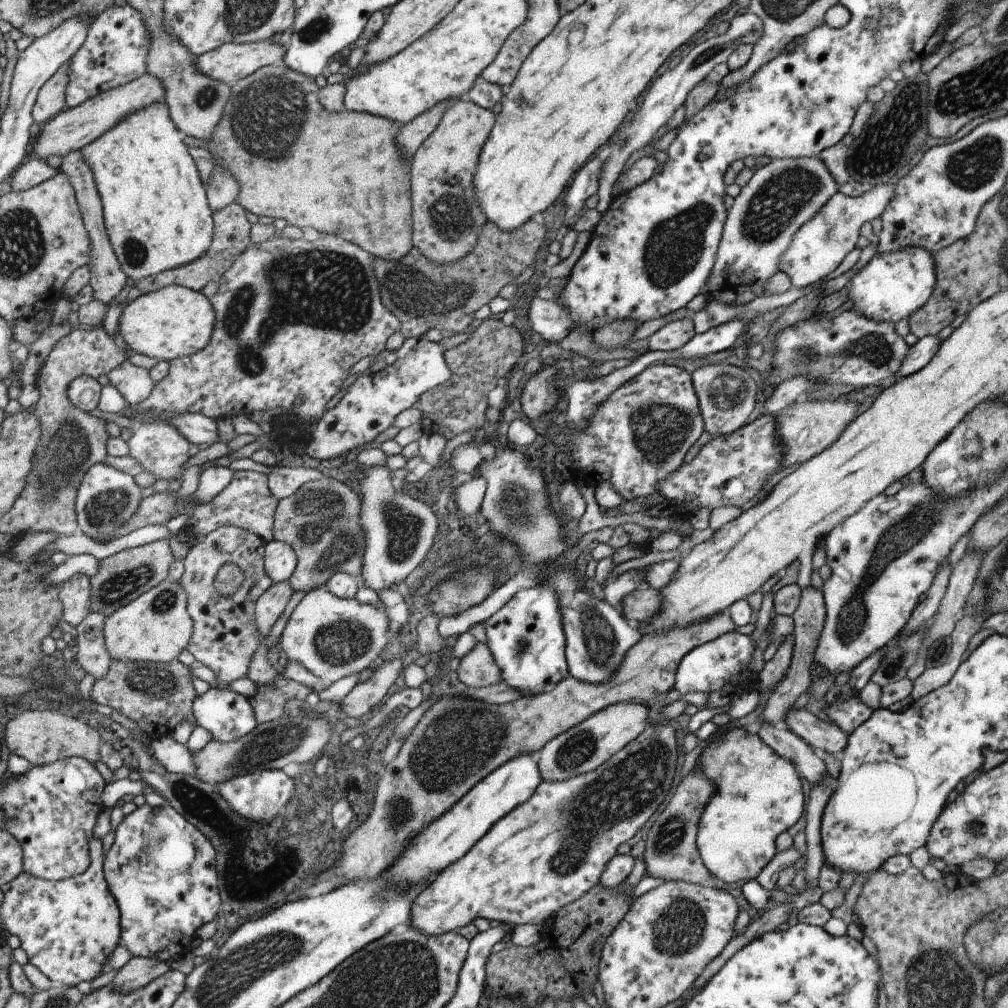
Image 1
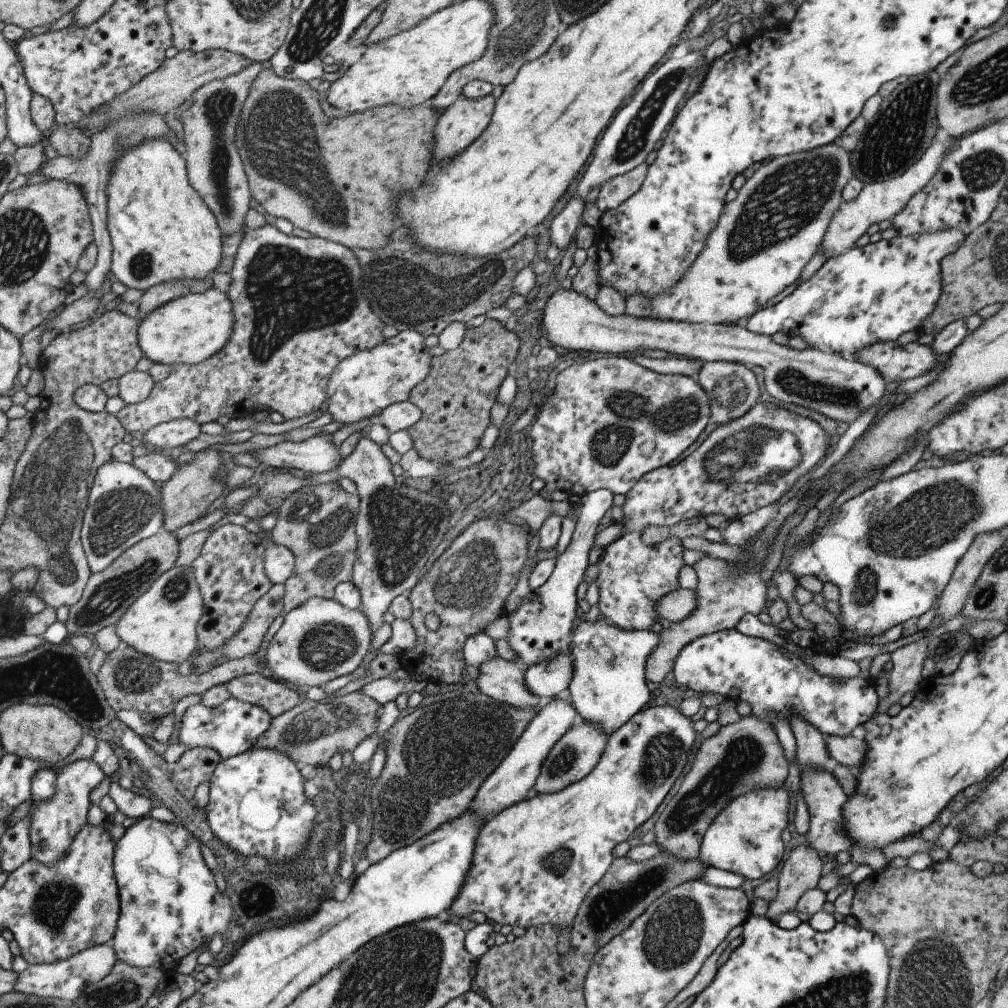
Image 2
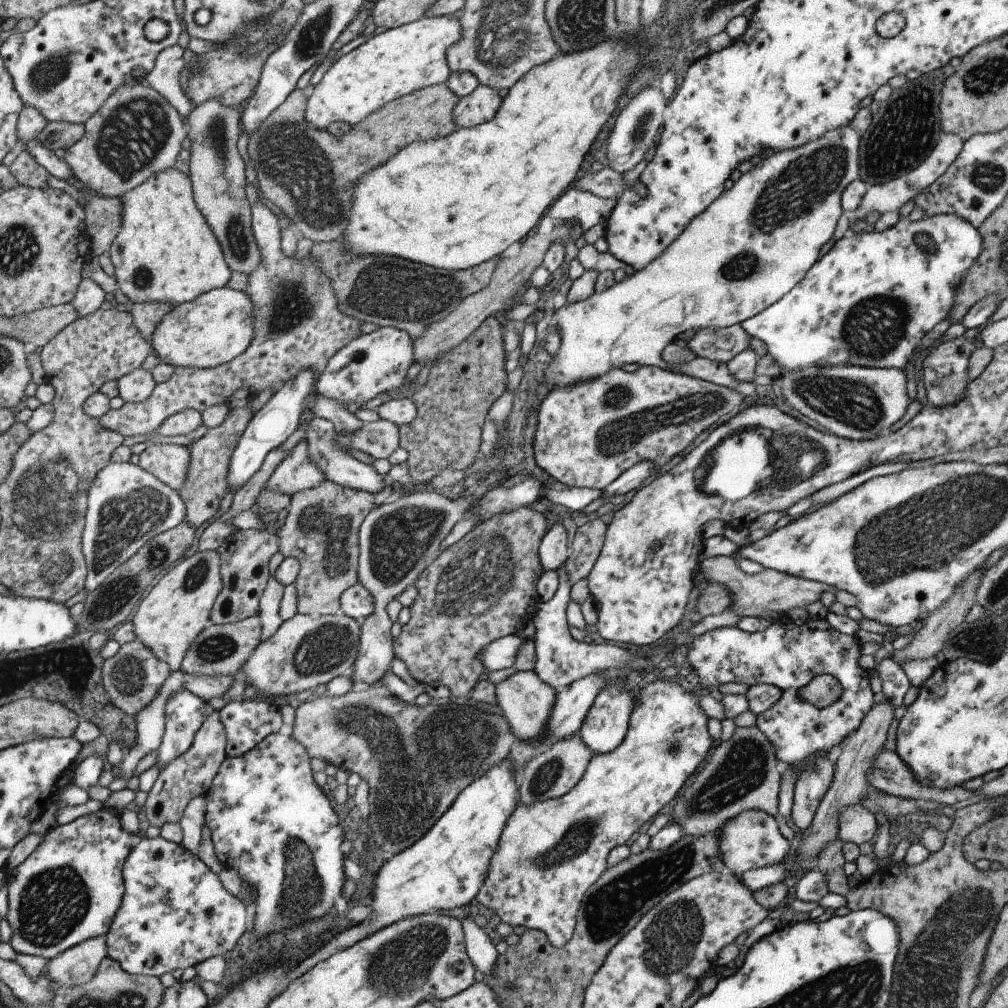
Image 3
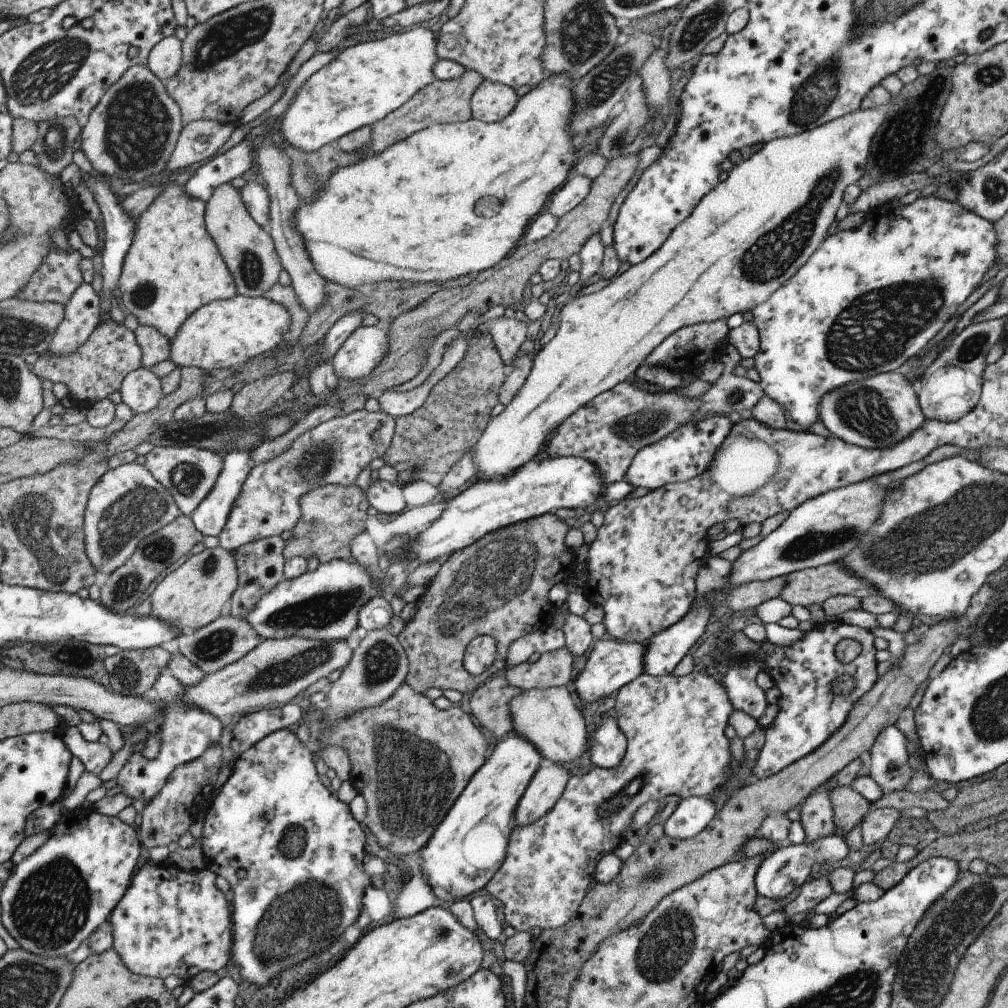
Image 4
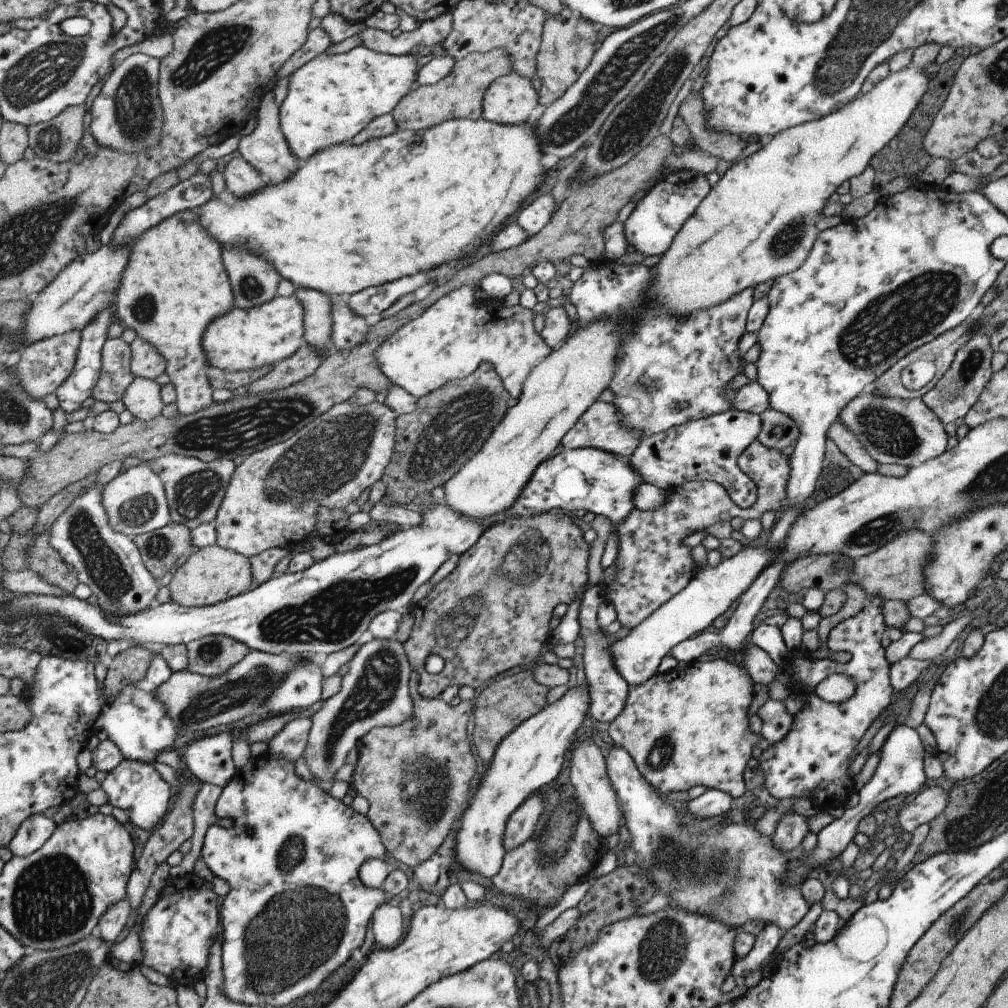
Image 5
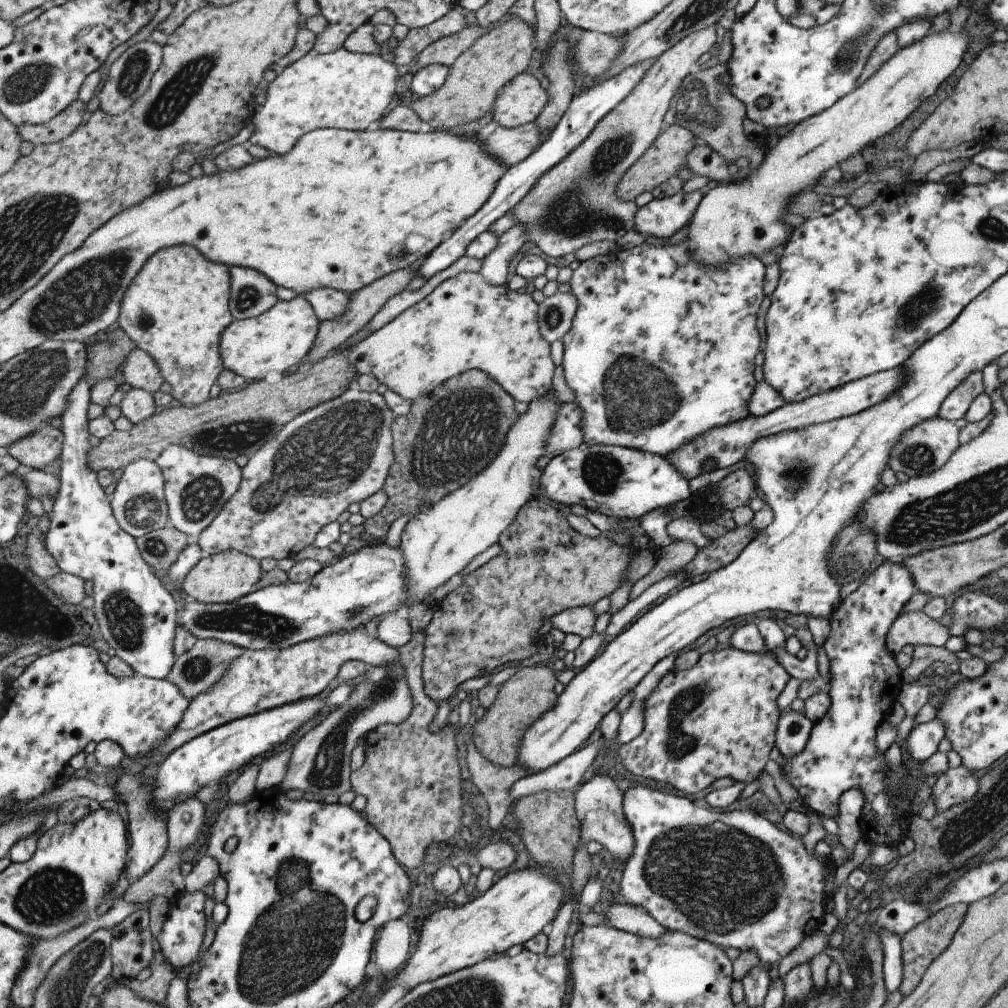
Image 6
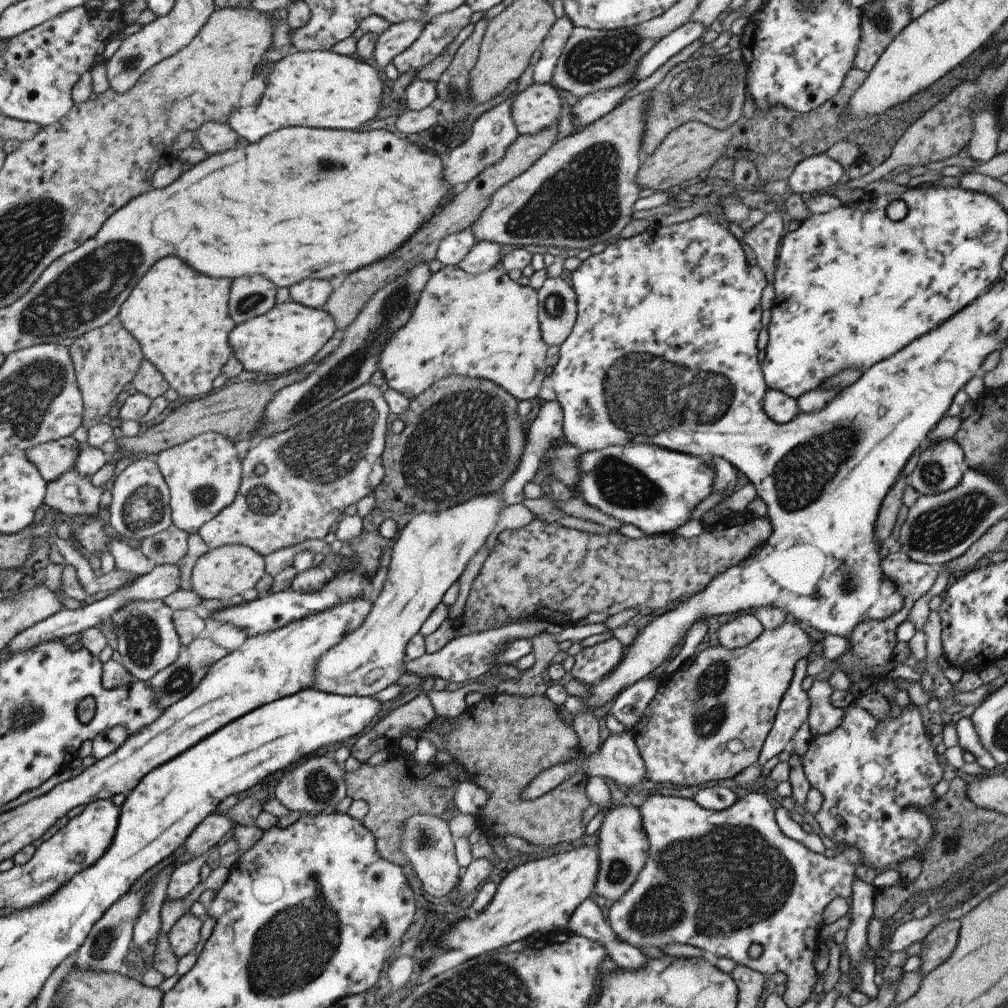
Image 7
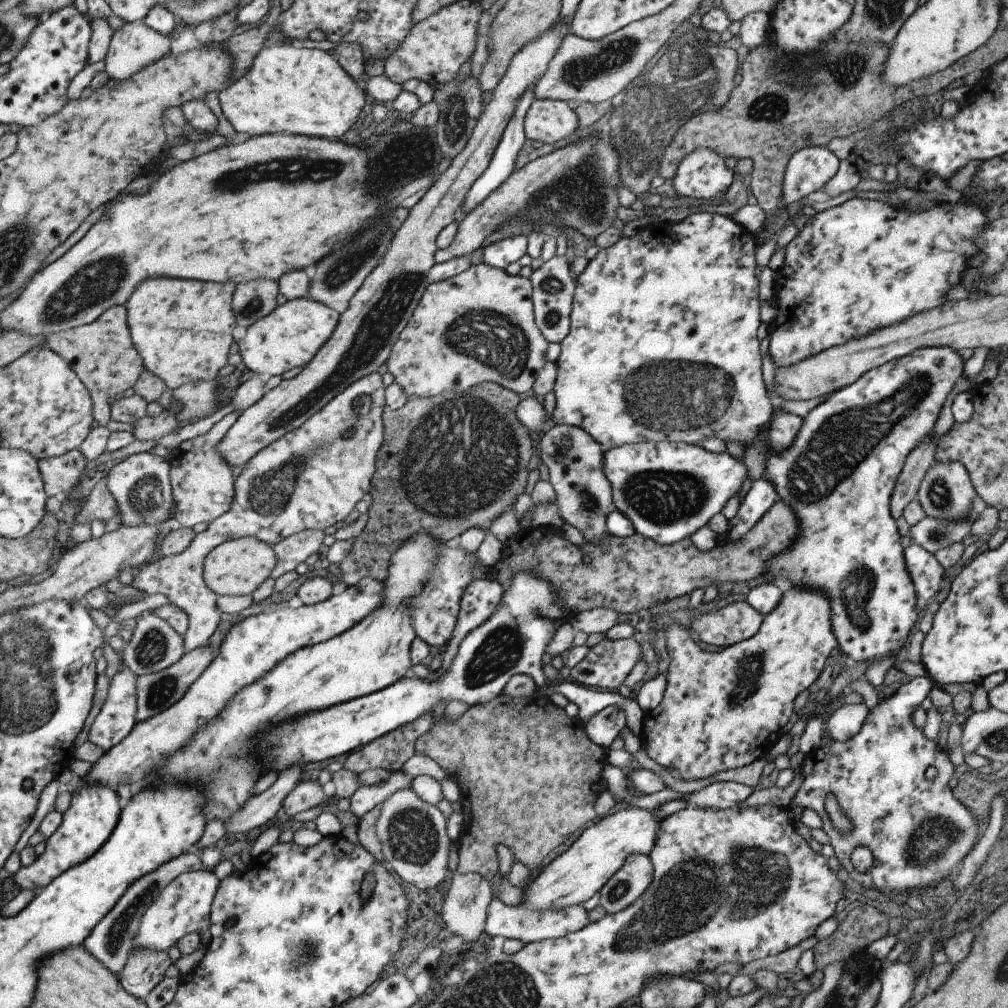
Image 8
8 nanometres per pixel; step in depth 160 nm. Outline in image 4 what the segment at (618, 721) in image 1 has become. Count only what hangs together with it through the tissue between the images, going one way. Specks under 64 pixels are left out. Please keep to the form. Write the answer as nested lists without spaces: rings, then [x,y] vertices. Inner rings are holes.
[[[541,762],[533,772],[514,815],[514,826],[527,826],[543,817],[558,802],[569,779],[568,770],[559,764]]]

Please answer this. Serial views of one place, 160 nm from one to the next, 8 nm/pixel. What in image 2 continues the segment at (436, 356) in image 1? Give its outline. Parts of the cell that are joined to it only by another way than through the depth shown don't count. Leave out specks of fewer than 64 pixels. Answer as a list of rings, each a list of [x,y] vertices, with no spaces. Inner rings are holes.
[[[415,330],[398,331],[393,338],[373,348],[349,354],[335,366],[327,380],[325,402],[331,422],[348,425],[374,417],[376,422],[379,412],[387,406],[408,401],[411,390],[429,373],[432,357]]]

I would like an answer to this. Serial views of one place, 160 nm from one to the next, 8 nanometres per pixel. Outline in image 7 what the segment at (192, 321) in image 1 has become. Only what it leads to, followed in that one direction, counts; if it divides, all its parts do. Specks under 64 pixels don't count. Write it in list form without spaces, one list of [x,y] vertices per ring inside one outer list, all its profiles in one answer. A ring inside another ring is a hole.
[[[298,302],[275,303],[265,314],[236,324],[227,337],[232,355],[249,372],[283,375],[311,360],[321,346],[336,335],[332,318],[322,308],[312,309]]]

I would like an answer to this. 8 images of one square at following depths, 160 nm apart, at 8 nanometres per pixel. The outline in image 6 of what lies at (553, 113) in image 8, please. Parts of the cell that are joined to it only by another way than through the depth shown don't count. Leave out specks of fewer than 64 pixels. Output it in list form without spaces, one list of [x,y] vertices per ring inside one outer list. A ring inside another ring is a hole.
[[[520,72],[495,95],[491,110],[492,121],[506,129],[535,121],[547,97],[535,77],[529,72]]]

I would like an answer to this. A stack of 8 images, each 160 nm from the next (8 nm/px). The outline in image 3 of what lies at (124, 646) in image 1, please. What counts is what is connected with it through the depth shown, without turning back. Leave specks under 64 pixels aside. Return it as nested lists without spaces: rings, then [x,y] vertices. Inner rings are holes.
[[[190,551],[185,560],[173,566],[138,603],[131,618],[133,633],[153,655],[163,660],[169,674],[180,669],[187,648],[195,636],[209,624],[209,614],[221,589],[218,554],[213,551]]]

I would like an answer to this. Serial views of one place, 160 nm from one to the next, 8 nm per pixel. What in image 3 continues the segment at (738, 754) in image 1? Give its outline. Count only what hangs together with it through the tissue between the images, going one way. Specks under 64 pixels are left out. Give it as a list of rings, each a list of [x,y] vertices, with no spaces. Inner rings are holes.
[[[748,809],[726,820],[718,830],[718,850],[725,869],[731,874],[744,874],[746,871],[774,866],[785,861],[792,849],[789,842],[779,834],[779,818],[761,810]]]

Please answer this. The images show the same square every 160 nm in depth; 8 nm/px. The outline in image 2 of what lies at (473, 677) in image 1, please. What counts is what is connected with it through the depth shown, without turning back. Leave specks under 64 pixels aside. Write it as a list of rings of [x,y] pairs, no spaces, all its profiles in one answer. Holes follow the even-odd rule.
[[[495,657],[483,662],[478,670],[475,684],[484,698],[519,710],[533,710],[540,706],[542,699],[529,694],[523,684],[523,669],[517,663]]]

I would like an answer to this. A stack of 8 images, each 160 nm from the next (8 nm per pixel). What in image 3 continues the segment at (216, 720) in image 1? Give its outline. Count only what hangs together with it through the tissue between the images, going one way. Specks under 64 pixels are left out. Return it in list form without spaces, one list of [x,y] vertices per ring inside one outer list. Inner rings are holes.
[[[187,690],[171,694],[163,708],[163,735],[153,766],[165,768],[169,760],[184,754],[211,712],[213,708],[209,704]],[[235,700],[218,710],[226,735],[225,757],[237,757],[256,746],[265,736],[279,733],[279,708],[255,700]]]

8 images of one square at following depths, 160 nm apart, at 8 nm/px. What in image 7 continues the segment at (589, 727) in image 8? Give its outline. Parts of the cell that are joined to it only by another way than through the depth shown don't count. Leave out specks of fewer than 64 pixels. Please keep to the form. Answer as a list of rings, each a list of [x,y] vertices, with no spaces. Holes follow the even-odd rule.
[[[654,676],[636,680],[612,698],[611,709],[607,715],[611,713],[611,716],[622,724],[625,730],[633,732],[649,701],[653,700],[659,683]]]

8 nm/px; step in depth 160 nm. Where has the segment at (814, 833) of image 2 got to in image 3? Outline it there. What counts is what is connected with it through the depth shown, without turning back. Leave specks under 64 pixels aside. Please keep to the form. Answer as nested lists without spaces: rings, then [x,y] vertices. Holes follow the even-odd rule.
[[[859,803],[847,805],[839,810],[836,825],[836,838],[841,843],[850,842],[857,846],[875,839],[878,824],[868,810]]]

